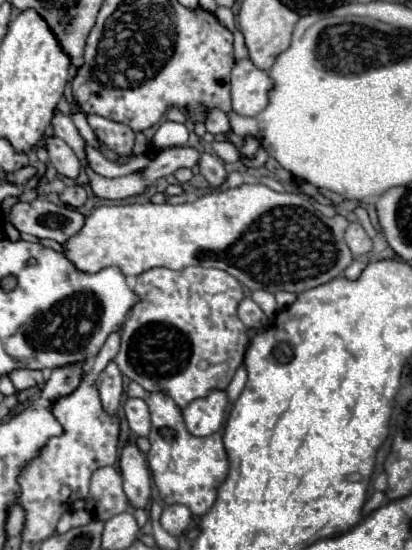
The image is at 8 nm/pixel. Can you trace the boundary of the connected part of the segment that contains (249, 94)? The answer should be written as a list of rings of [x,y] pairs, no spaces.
[[[250,58],[240,60],[232,70],[232,110],[240,116],[256,116],[268,106],[268,90],[274,82],[266,70],[252,66]]]

